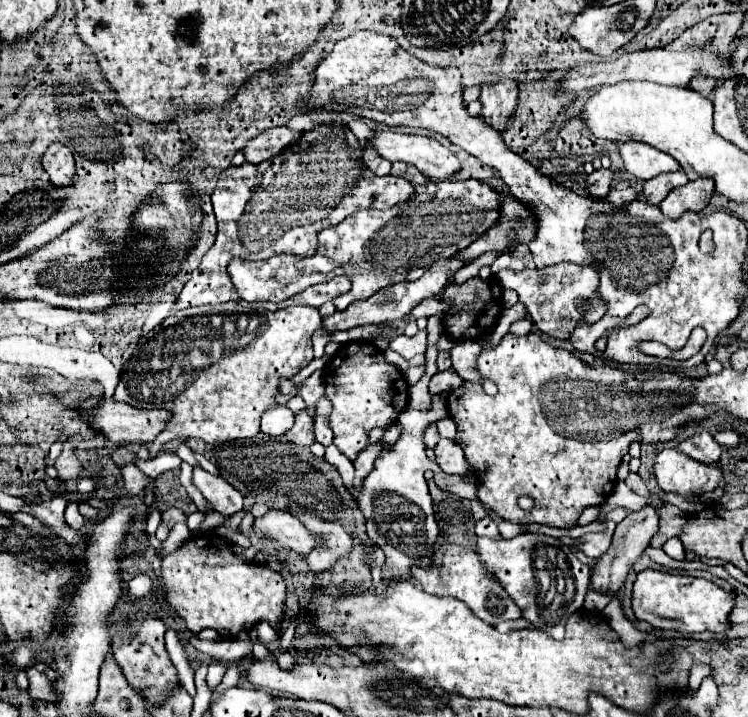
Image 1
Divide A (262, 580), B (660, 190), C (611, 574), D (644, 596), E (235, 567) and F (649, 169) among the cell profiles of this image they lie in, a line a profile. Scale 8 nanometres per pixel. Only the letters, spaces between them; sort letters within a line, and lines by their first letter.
A E
B
C
D
F

